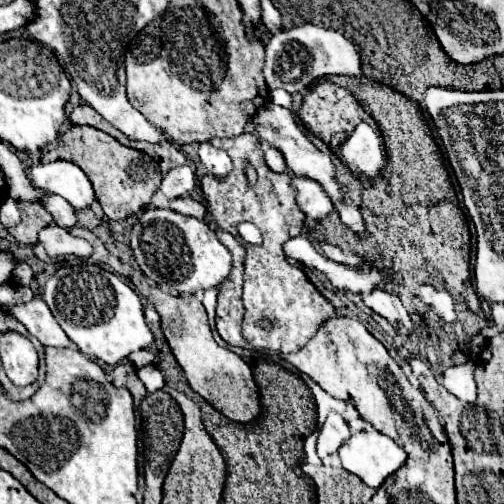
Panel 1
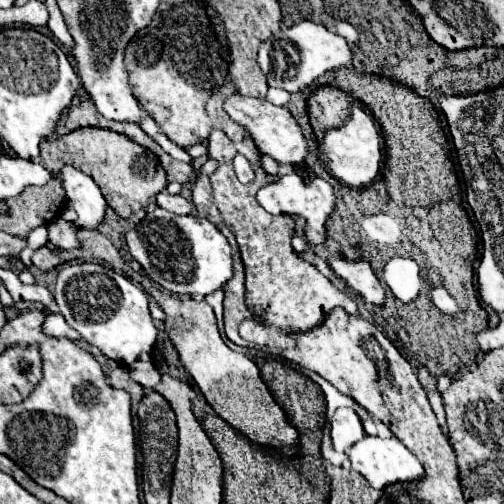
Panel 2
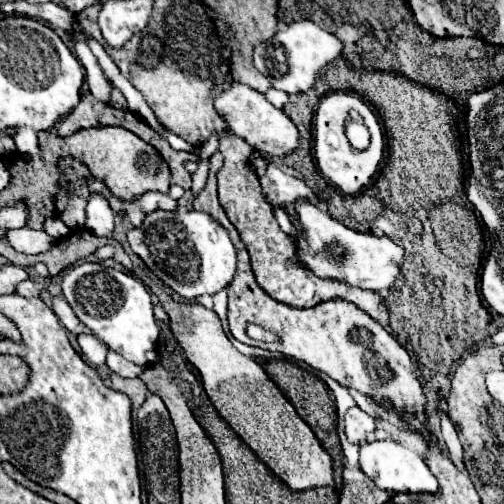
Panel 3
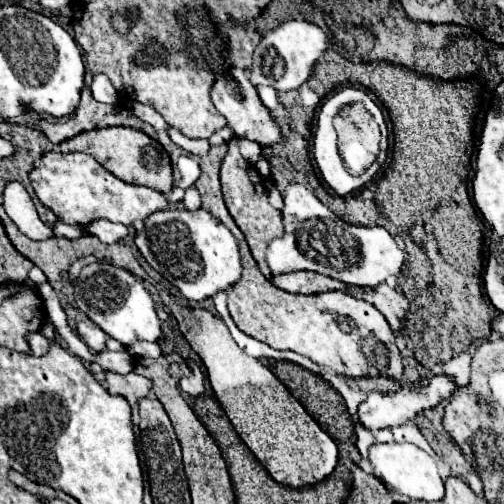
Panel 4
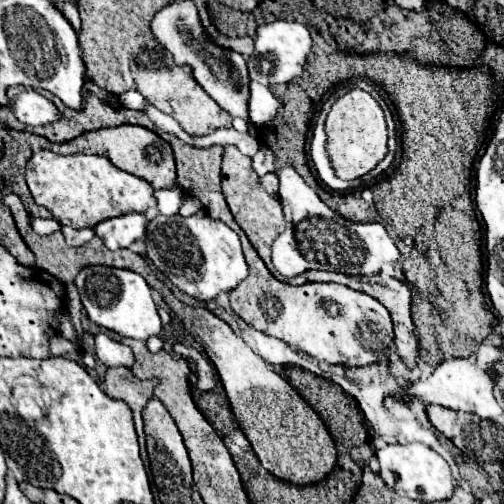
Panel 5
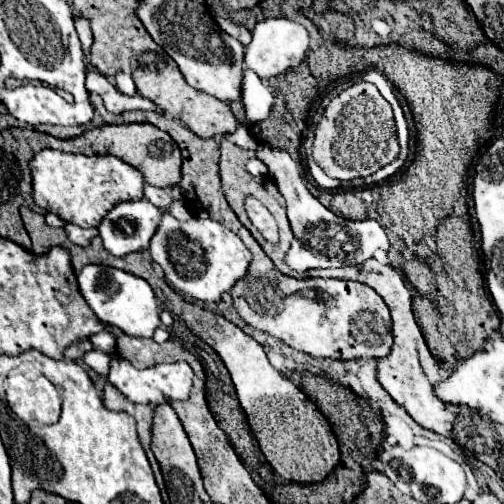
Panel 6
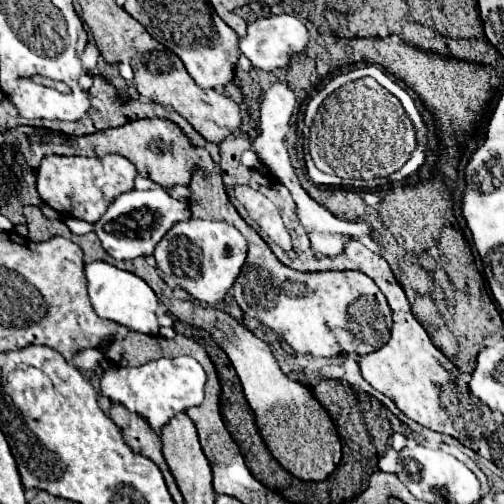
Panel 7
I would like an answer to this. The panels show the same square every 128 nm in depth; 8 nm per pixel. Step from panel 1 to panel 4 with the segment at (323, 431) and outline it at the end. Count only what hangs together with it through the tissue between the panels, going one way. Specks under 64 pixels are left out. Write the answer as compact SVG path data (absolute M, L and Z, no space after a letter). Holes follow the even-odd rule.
M438 374L438 376L426 378L422 384L414 384L412 388L400 388L396 394L372 392L372 394L368 394L366 402L362 402L362 404L358 406L358 422L360 422L362 426L366 426L368 430L380 430L380 428L400 426L400 424L408 422L410 418L414 418L414 414L422 412L424 408L432 408L432 406L450 402L450 398L452 398L452 394L456 392L456 388L458 388L458 386L456 386L448 376Z

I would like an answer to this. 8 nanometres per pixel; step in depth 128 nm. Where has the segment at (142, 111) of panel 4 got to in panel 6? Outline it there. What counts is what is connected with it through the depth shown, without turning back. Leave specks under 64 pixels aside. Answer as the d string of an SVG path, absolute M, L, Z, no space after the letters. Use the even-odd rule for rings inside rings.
M118 72L118 74L116 74L116 88L118 88L122 94L126 94L126 96L134 96L134 94L136 94L134 82L132 82L130 76L124 74L124 72Z

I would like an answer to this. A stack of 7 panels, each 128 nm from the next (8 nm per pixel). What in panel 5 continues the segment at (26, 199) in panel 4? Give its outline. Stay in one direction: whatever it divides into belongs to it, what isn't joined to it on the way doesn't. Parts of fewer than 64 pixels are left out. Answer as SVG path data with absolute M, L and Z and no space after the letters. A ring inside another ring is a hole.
M30 218L30 224L32 224L32 230L40 236L48 236L52 232L58 232L60 230L60 224L56 220L44 220L44 218Z

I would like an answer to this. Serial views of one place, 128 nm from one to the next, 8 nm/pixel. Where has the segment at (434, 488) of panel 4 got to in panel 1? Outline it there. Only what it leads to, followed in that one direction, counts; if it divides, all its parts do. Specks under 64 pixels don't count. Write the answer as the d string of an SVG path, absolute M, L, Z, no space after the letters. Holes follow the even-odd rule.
M378 430L352 434L338 450L342 468L356 474L364 484L378 488L406 460L406 452Z

